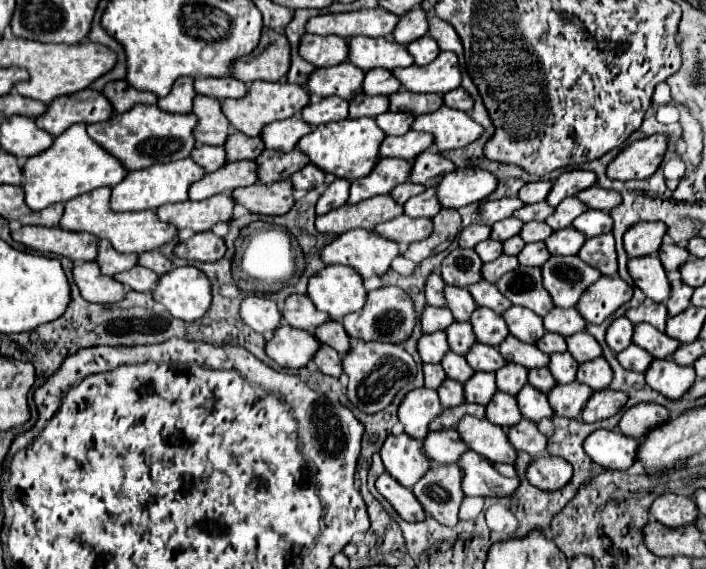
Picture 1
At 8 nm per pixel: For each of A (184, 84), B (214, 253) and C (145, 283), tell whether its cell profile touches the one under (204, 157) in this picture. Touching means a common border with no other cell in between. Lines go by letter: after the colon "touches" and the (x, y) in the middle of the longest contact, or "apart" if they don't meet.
A: apart
B: apart
C: apart

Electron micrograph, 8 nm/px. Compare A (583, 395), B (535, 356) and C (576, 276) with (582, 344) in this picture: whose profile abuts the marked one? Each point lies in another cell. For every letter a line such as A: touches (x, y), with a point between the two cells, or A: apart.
A: apart
B: apart
C: apart

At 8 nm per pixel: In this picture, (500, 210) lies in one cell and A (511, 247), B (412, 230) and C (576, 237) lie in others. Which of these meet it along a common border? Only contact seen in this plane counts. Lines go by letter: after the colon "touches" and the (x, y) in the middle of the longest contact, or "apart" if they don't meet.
A: apart
B: apart
C: apart

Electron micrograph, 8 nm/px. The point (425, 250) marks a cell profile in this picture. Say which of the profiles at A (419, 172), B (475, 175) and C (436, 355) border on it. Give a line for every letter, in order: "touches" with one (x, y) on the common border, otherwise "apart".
A: apart
B: touches (449, 207)
C: apart

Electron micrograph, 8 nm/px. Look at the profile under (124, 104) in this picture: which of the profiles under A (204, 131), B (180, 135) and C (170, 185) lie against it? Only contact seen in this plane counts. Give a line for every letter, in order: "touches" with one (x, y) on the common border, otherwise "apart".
A: apart
B: touches (132, 107)
C: apart

